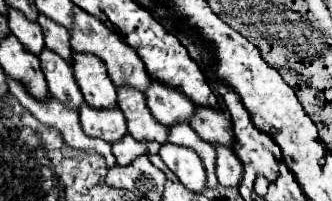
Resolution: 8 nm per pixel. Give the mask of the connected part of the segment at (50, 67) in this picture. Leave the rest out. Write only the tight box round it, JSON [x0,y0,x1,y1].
[40,48,84,110]

